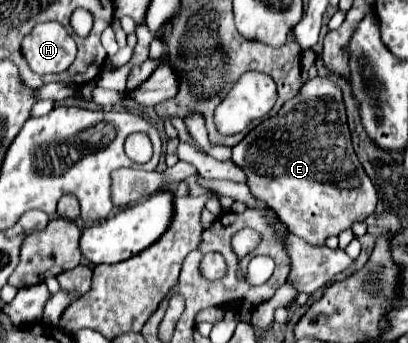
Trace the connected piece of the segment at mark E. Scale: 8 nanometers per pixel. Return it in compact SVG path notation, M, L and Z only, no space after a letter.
M316 76L304 82L300 92L288 100L276 116L262 120L232 148L232 160L246 172L252 196L266 202L290 232L310 246L324 246L328 236L348 230L354 220L368 218L378 202L378 192L358 162L350 142L342 90L330 78Z

